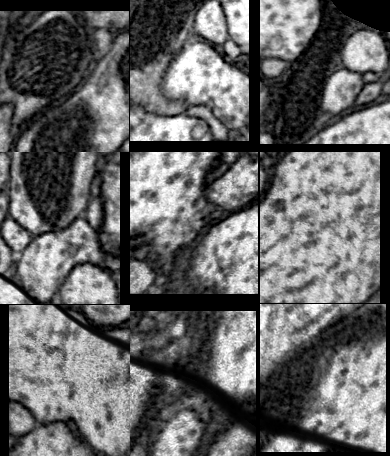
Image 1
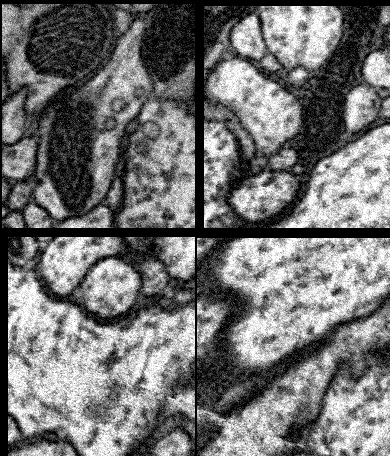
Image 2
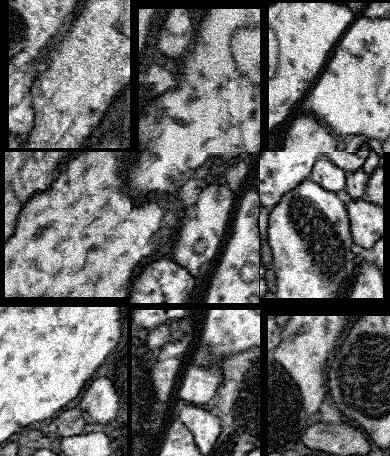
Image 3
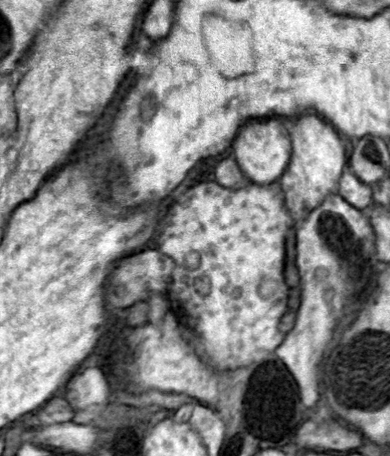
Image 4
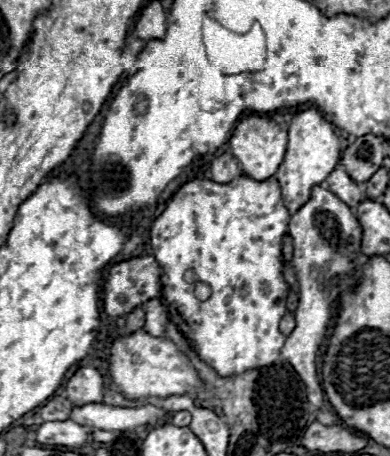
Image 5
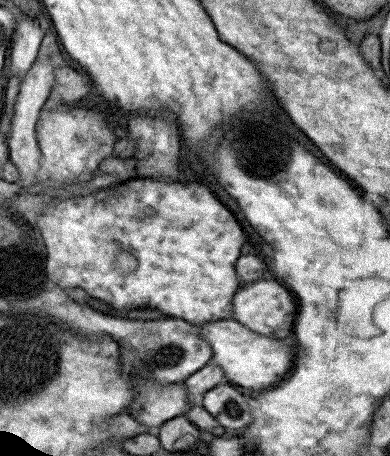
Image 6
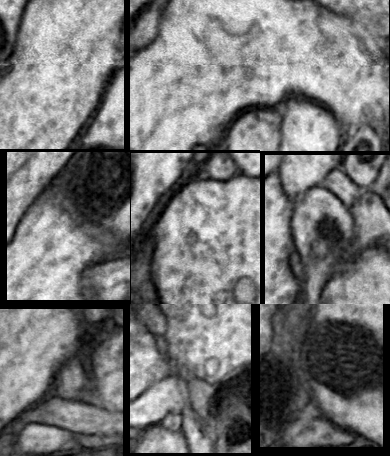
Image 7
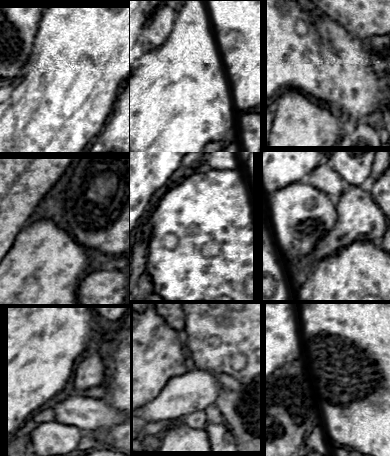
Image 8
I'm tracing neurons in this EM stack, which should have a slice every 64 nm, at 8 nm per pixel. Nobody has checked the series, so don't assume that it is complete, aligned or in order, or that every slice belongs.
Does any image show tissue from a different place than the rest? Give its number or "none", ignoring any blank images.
none

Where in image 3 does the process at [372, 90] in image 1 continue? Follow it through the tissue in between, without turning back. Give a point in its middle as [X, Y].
[71, 422]

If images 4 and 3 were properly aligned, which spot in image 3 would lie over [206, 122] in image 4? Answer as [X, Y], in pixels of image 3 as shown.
[227, 133]

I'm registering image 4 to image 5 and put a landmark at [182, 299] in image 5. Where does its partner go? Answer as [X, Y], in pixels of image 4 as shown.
[182, 292]

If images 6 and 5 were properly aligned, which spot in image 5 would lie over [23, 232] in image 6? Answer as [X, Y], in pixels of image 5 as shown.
[237, 395]

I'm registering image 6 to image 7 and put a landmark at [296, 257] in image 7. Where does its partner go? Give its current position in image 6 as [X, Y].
[147, 317]

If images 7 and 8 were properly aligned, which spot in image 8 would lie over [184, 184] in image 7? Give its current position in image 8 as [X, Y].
[183, 176]

